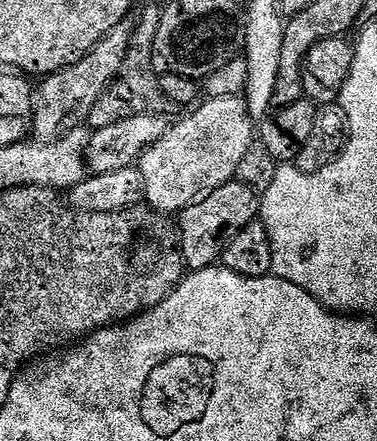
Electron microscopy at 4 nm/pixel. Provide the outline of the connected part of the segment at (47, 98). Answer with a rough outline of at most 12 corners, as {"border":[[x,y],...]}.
{"border":[[132,25],[113,26],[84,56],[34,89],[38,139],[90,113],[125,62]]}

